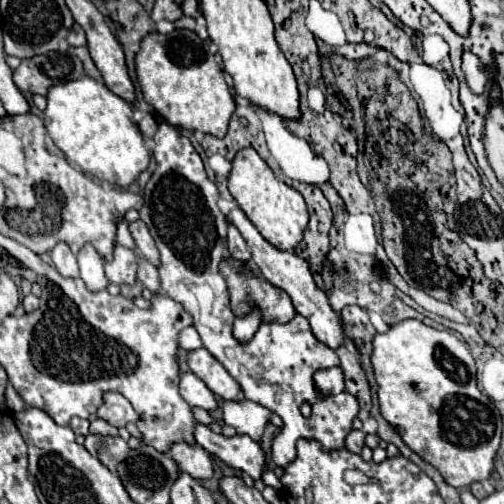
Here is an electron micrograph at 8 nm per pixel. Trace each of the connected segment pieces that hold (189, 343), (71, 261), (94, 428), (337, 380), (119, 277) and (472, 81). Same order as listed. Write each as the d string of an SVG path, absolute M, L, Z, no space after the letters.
M188 326L184 328L180 334L178 334L178 346L184 348L184 350L196 350L196 348L202 348L202 340L196 332L194 326Z
M60 242L52 252L52 262L56 266L56 270L64 276L64 278L78 278L78 264L76 264L76 256L72 254L72 250L68 250L68 246L64 242Z
M94 420L94 422L90 422L90 434L116 436L116 434L118 434L118 428L110 426L110 424L108 424L108 422L104 422L104 420Z
M338 366L318 370L314 374L314 386L316 386L316 392L320 398L340 394L344 390L344 374Z
M118 244L114 250L114 260L106 264L106 278L118 286L134 284L136 272L138 272L138 256L132 250Z
M470 50L462 52L462 72L464 72L466 82L472 88L472 92L476 92L476 94L484 92L484 88L488 84L488 72L486 72L484 64L480 62L480 58L476 54L472 54Z

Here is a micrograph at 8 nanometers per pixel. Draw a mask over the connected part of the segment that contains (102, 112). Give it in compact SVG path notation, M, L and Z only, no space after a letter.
M84 76L78 80L70 80L70 82L52 86L52 90L48 90L48 94L46 94L46 100L48 100L48 106L44 110L46 132L54 140L54 144L64 152L64 156L68 158L68 162L72 166L80 168L82 172L94 176L100 182L108 182L108 184L120 186L120 188L130 186L138 178L138 174L148 168L150 152L146 150L142 134L140 134L136 122L132 120L132 106L126 100L122 100L120 96L112 94L104 84L98 84L96 80Z

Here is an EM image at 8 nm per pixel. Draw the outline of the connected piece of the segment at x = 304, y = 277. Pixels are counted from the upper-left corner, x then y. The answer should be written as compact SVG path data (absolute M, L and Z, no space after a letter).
M240 208L232 210L232 212L228 214L228 220L234 222L234 226L236 226L236 228L240 230L240 234L242 234L242 238L246 240L246 244L248 244L248 248L250 248L250 254L252 254L252 260L254 260L254 264L258 266L258 270L264 274L264 278L268 278L268 282L272 282L276 288L282 288L282 290L290 296L296 312L302 314L302 316L310 322L314 336L316 336L320 342L324 342L326 346L330 346L330 348L342 346L342 344L346 342L342 320L340 320L338 314L332 310L326 294L324 294L322 290L318 290L318 286L314 284L308 262L304 262L304 258L298 258L294 252L284 252L284 250L274 248L268 240L262 238L262 234L256 230L256 226L246 218L246 214L244 214Z

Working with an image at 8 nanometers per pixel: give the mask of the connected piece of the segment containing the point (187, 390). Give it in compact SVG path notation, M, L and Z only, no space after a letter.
M192 372L180 374L180 396L190 406L198 406L198 408L204 408L208 412L212 412L218 406L212 390L208 390L208 386L198 376L194 376Z

